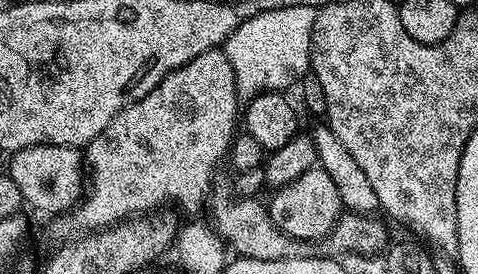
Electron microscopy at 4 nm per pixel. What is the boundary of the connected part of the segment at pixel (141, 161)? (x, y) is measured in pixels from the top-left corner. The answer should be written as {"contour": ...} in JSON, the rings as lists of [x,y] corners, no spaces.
{"contour":[[[223,49],[219,50],[207,50],[206,52],[202,52],[202,56],[194,56],[194,60],[190,60],[186,65],[178,67],[174,72],[170,72],[167,76],[160,81],[160,85],[154,87],[152,91],[150,91],[146,96],[142,96],[142,100],[138,100],[137,102],[130,103],[126,108],[122,108],[122,112],[118,112],[114,116],[114,120],[110,120],[110,124],[106,124],[106,128],[102,128],[102,132],[98,132],[98,136],[94,136],[94,140],[89,142],[86,147],[86,189],[80,199],[79,202],[76,203],[74,209],[71,211],[70,218],[73,218],[74,221],[77,222],[78,225],[81,226],[81,231],[84,232],[95,232],[97,230],[104,230],[108,226],[117,226],[118,223],[125,221],[129,218],[139,218],[141,216],[147,216],[153,212],[159,211],[161,208],[167,207],[164,206],[167,202],[177,202],[178,205],[181,206],[182,209],[185,210],[186,213],[192,214],[188,216],[196,216],[200,209],[204,206],[204,201],[208,198],[208,193],[212,190],[212,181],[216,178],[216,169],[220,166],[220,161],[223,163],[225,159],[228,157],[228,149],[232,146],[232,139],[238,130],[238,99],[235,88],[235,76],[234,70],[231,67],[230,60],[227,59],[225,51]]]}

